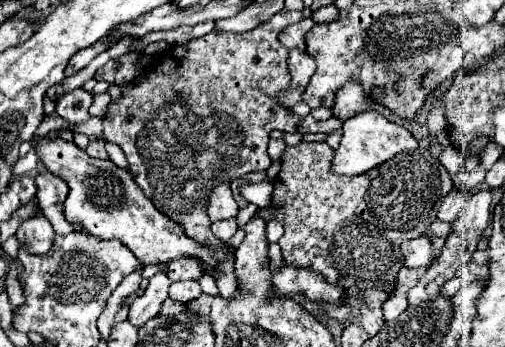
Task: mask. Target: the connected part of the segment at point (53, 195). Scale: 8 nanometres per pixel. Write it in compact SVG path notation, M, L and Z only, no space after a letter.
M48 170L40 172L36 178L36 186L38 186L38 202L40 208L44 210L44 216L50 220L50 224L54 226L56 234L70 234L70 232L82 232L80 224L70 224L64 218L64 200L68 196L68 184L50 174Z

